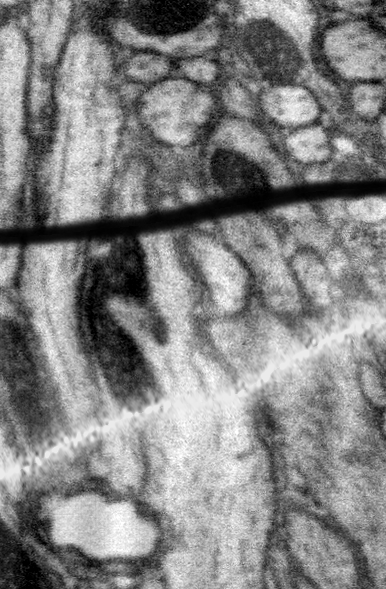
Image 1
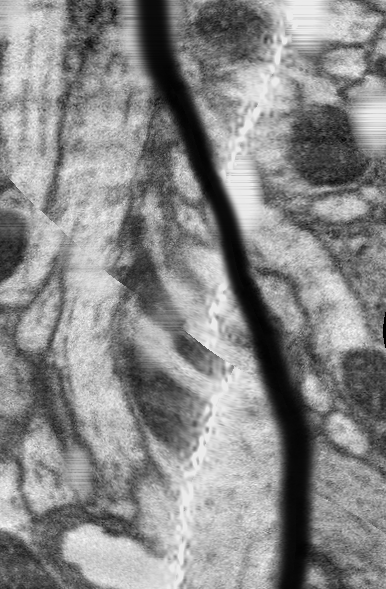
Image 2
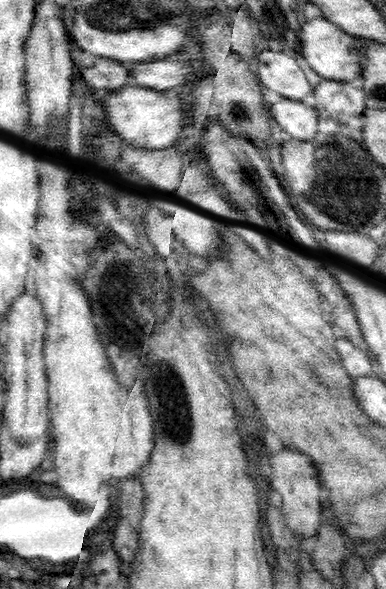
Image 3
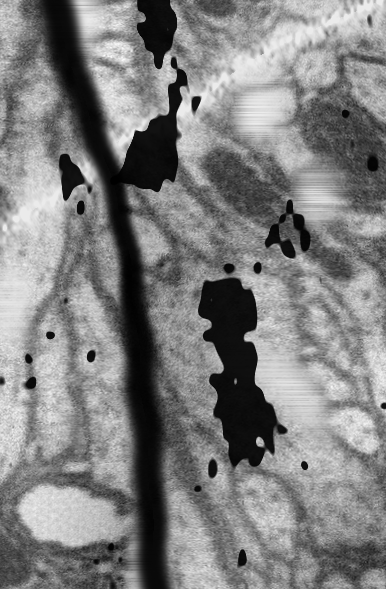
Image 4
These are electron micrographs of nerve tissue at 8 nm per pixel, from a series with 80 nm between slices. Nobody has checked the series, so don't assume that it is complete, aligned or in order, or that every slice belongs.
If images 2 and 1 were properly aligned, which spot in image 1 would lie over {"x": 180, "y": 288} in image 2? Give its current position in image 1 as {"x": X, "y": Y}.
{"x": 168, "y": 279}

